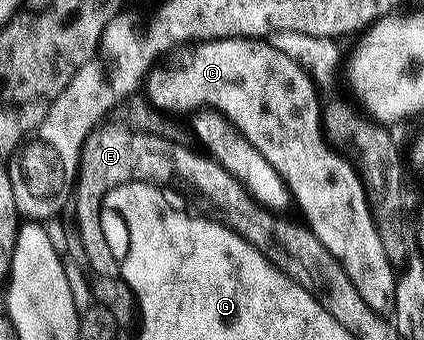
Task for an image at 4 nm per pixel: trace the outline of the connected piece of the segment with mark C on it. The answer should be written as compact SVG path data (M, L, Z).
M228 38L227 40L191 42L185 46L175 47L173 51L165 57L165 60L166 65L164 65L163 68L161 68L161 66L155 66L146 73L144 96L146 100L149 101L151 108L162 114L169 114L168 112L194 112L197 108L212 108L208 110L213 110L217 115L226 117L226 119L233 124L234 129L244 137L247 145L249 145L251 149L254 147L255 150L278 171L275 172L277 179L283 180L284 183L286 183L286 187L290 190L293 203L295 205L299 204L299 206L302 207L302 212L306 215L307 220L305 220L305 223L308 225L310 231L313 232L314 237L332 254L332 258L336 258L340 262L340 266L348 274L352 286L356 286L356 291L360 293L360 298L364 298L364 302L368 302L368 306L372 306L374 312L383 314L389 313L394 306L396 268L388 258L388 254L384 254L384 242L380 242L380 234L374 225L374 219L370 213L370 205L366 203L366 188L362 185L358 171L354 169L353 164L350 163L349 159L347 159L343 153L339 152L337 148L331 145L330 141L326 138L326 133L322 130L322 110L316 90L318 88L310 72L262 38Z

